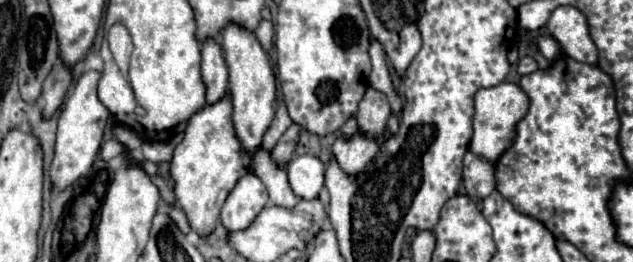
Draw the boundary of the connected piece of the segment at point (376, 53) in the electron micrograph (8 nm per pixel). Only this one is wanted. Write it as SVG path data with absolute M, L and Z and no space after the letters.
M370 38L370 50L368 50L370 58L372 58L372 72L368 76L368 82L372 88L380 90L386 94L386 98L390 100L390 106L396 114L402 112L404 108L404 102L402 98L396 94L394 90L394 84L392 84L392 78L390 78L390 72L388 72L388 58L386 58L386 52L382 48L382 44L376 40L376 38Z

